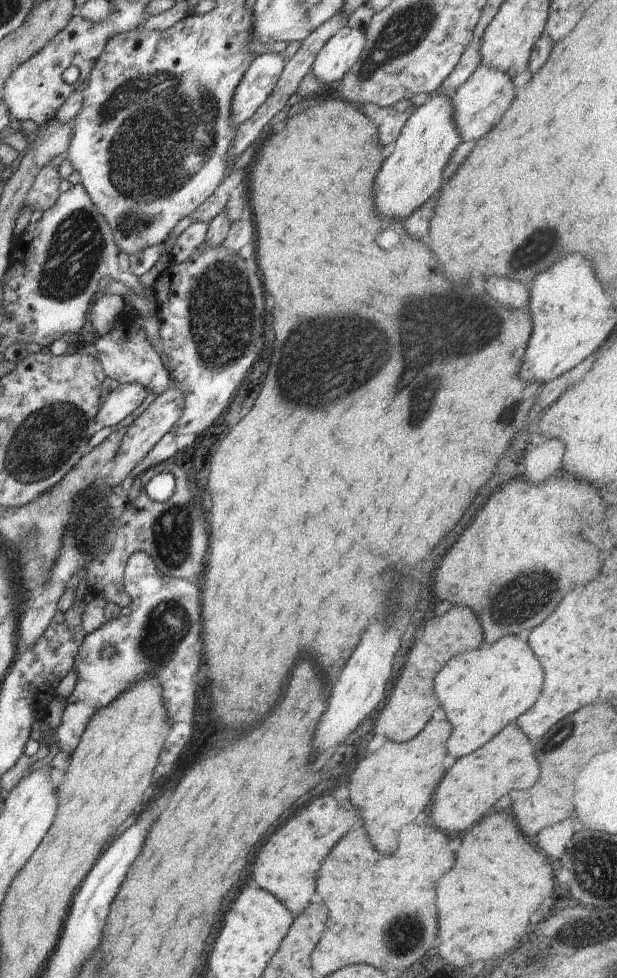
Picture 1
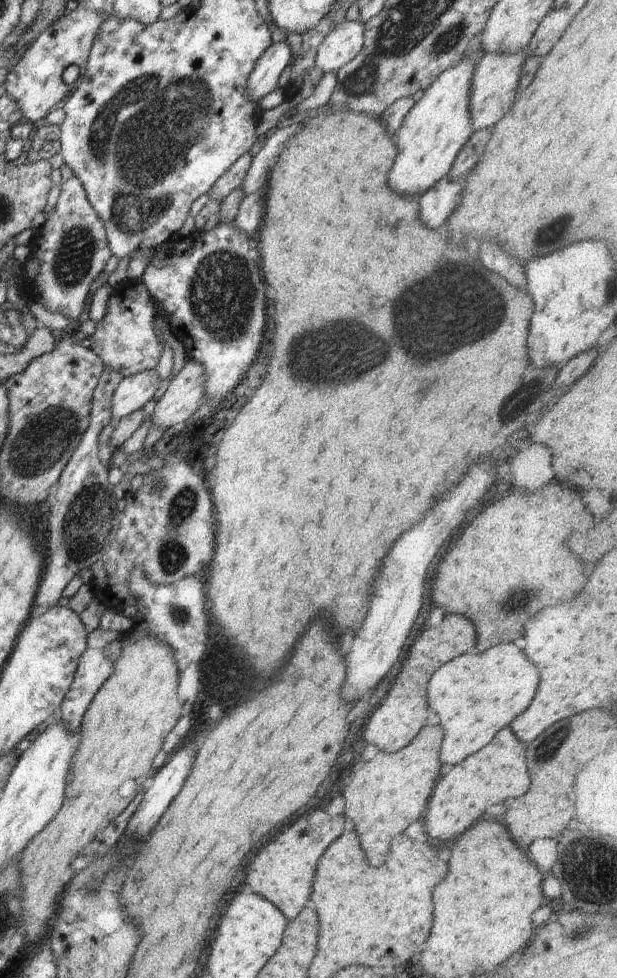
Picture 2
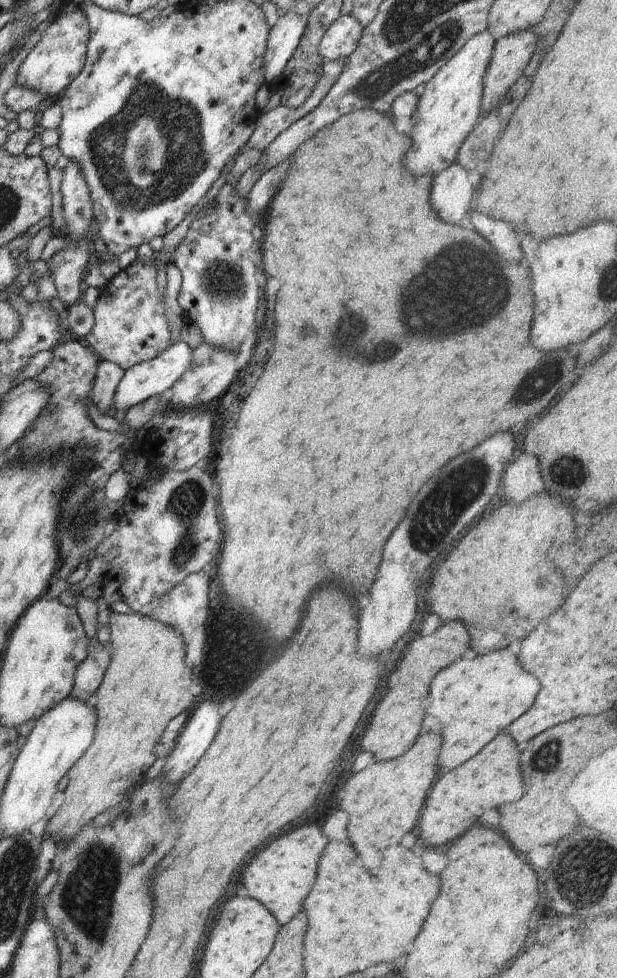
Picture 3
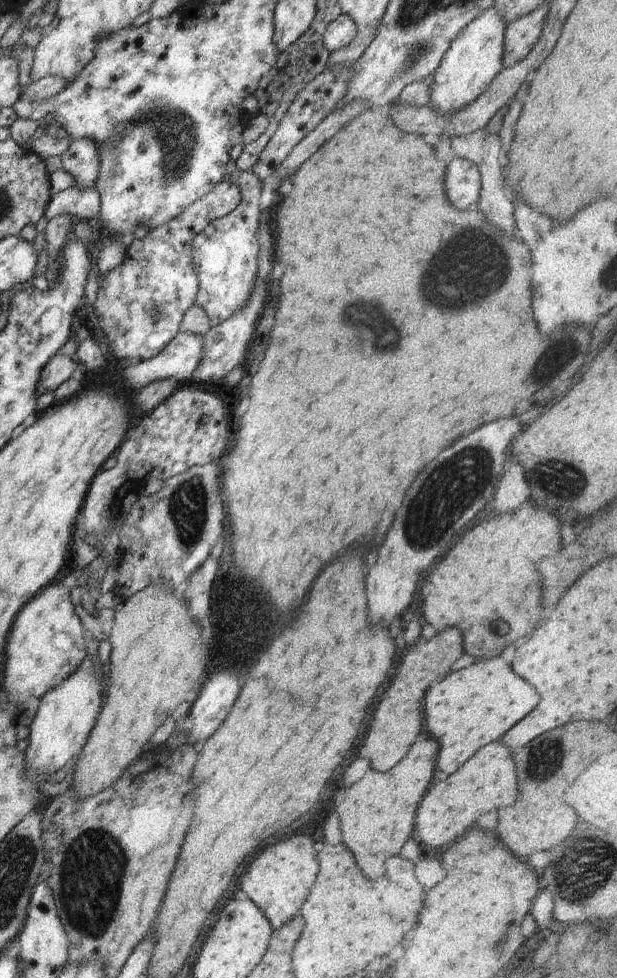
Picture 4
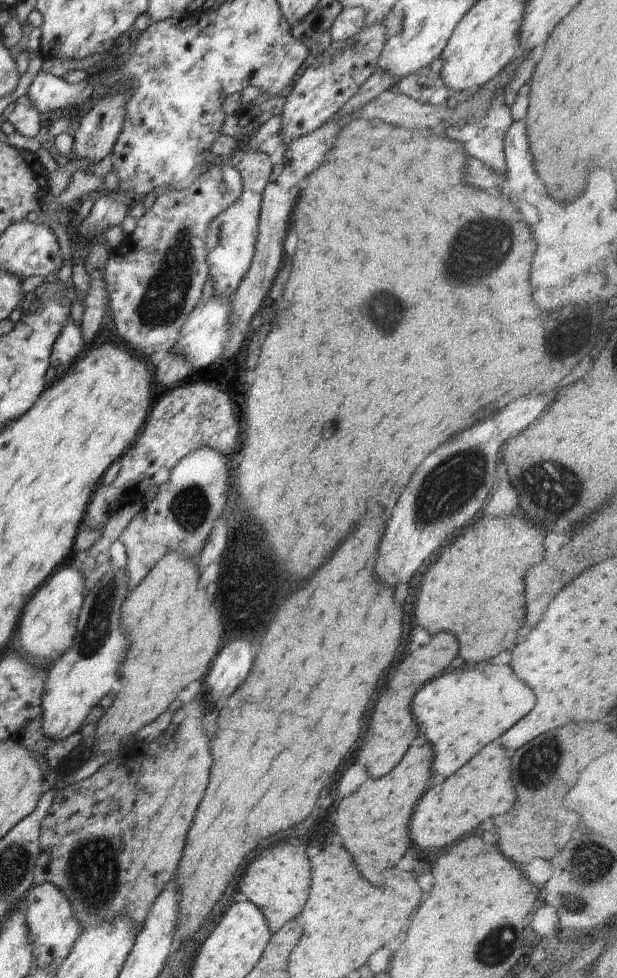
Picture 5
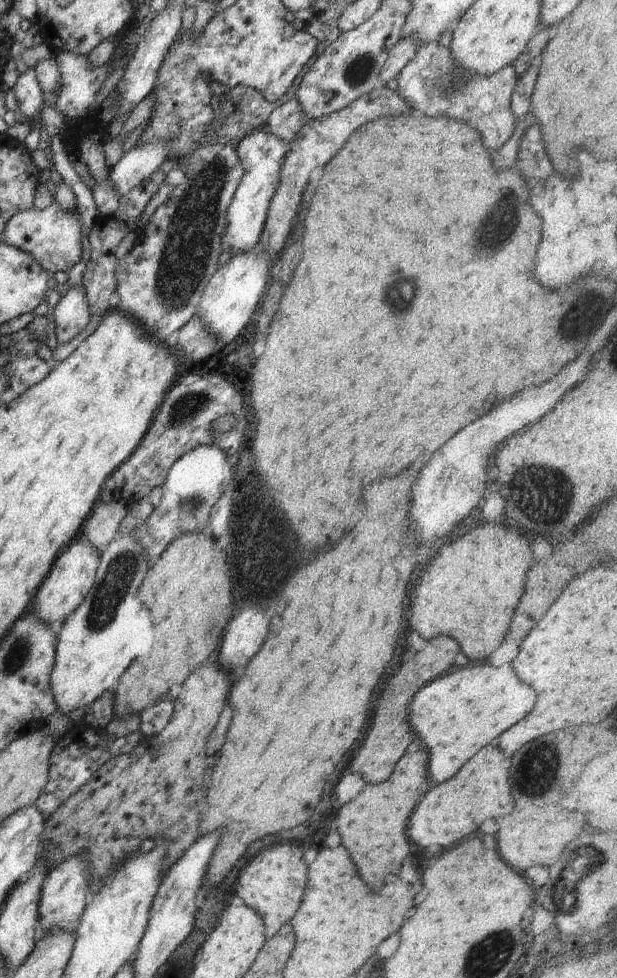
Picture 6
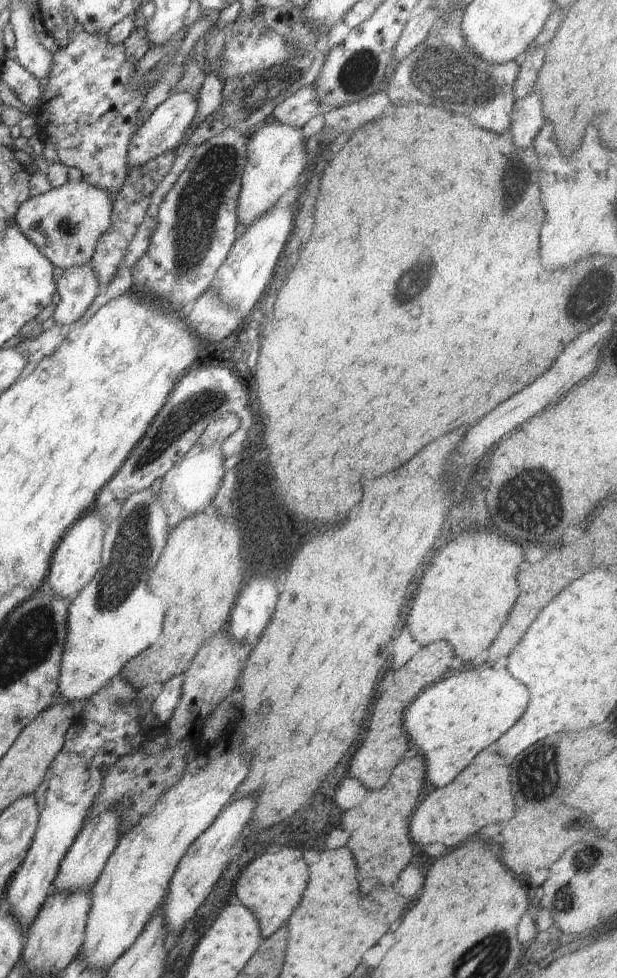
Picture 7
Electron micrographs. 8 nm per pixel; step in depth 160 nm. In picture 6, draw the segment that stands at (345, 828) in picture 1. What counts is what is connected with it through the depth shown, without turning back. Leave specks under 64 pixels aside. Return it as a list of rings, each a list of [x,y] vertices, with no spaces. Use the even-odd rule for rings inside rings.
[[[294,844],[274,846],[274,848],[270,848],[270,850],[259,853],[237,878],[234,896],[240,896],[245,904],[262,918],[265,924],[265,937],[267,940],[272,938],[272,936],[282,928],[283,924],[290,922],[290,920],[294,918],[296,910],[298,910],[300,904],[302,904],[304,887],[308,880],[308,867],[303,860],[304,851],[304,848],[294,846]]]

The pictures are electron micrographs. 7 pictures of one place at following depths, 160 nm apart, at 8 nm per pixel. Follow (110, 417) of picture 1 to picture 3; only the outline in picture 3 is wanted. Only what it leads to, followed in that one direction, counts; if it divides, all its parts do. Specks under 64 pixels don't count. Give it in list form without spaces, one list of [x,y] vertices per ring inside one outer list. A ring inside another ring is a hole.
[[[179,341],[173,346],[169,346],[164,352],[161,352],[156,358],[144,361],[124,370],[124,376],[118,383],[115,392],[114,406],[122,416],[129,408],[143,403],[150,397],[169,392],[171,386],[187,371],[190,367],[192,351],[185,342]]]

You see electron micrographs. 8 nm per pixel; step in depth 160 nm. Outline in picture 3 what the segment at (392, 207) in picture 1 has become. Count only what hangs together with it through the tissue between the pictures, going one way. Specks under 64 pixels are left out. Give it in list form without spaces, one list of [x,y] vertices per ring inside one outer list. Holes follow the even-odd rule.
[[[486,29],[468,39],[468,42],[445,62],[419,96],[411,116],[410,152],[404,158],[404,168],[414,176],[437,175],[456,162],[462,143],[481,119],[483,78],[492,56],[495,38]]]

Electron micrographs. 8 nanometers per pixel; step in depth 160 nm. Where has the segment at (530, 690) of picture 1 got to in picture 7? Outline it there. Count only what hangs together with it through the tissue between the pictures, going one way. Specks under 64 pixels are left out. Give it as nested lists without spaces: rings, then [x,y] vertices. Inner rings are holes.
[[[491,663],[482,668],[460,670],[450,678],[442,679],[421,690],[412,704],[408,705],[403,716],[403,727],[409,738],[422,749],[422,757],[427,766],[426,783],[428,787],[443,787],[450,784],[472,759],[482,750],[496,742],[509,728],[516,724],[524,714],[530,700],[528,688],[516,680],[506,667],[496,669]]]

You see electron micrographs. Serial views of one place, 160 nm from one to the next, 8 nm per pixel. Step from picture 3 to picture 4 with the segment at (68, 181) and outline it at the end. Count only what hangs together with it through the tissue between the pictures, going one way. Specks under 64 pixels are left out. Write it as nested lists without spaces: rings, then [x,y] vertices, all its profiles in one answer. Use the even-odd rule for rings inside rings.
[[[90,139],[71,141],[68,149],[61,156],[63,170],[74,178],[78,189],[89,189],[95,184],[99,171],[99,151]]]

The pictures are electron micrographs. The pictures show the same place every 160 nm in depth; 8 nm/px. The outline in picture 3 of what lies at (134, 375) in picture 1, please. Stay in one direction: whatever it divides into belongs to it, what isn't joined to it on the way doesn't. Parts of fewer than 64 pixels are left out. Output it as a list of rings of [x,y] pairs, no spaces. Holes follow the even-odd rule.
[[[155,252],[148,261],[138,258],[124,270],[118,271],[109,283],[100,289],[100,296],[93,308],[95,323],[85,338],[101,361],[108,361],[126,370],[138,363],[156,358],[170,346],[170,328],[164,315],[164,296],[158,291],[156,284],[156,262],[159,256],[160,252]]]

